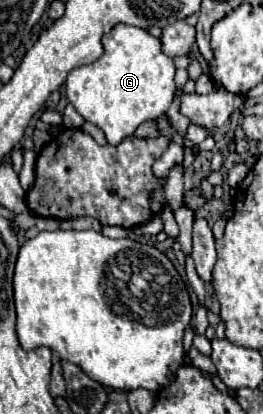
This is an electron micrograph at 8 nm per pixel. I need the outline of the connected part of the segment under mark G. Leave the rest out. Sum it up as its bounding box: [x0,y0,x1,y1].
[65,25,175,145]

